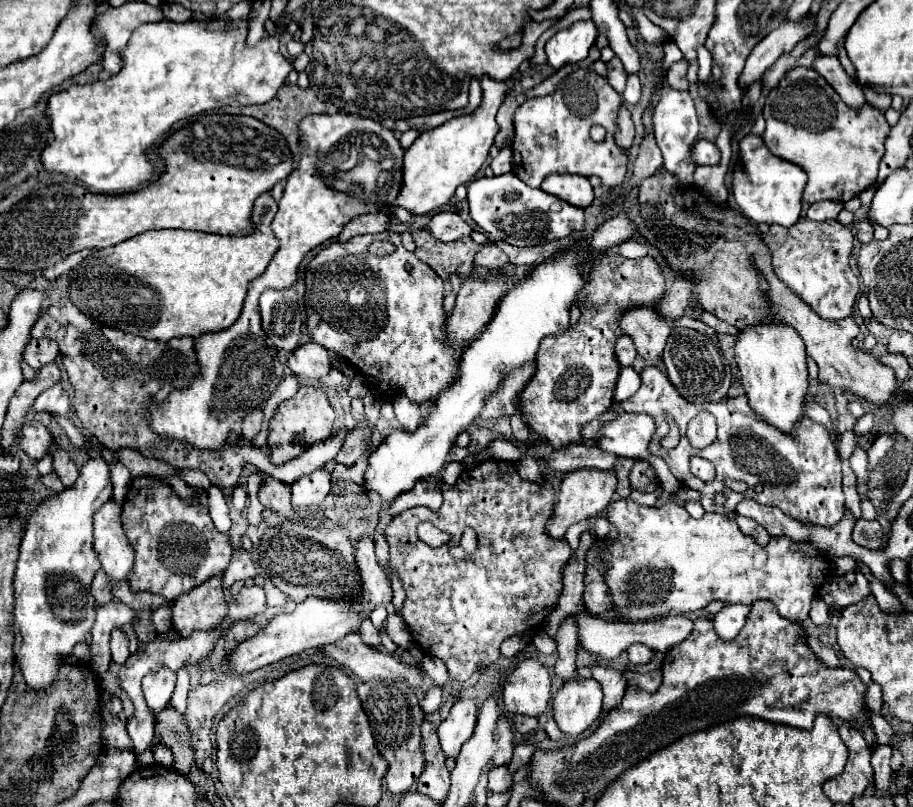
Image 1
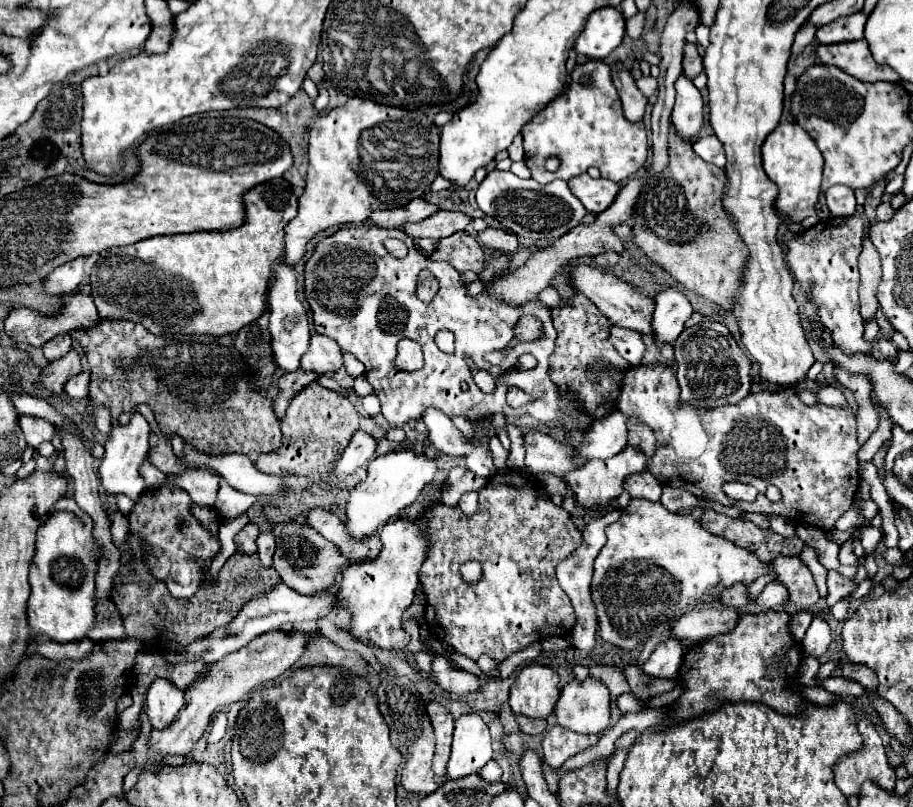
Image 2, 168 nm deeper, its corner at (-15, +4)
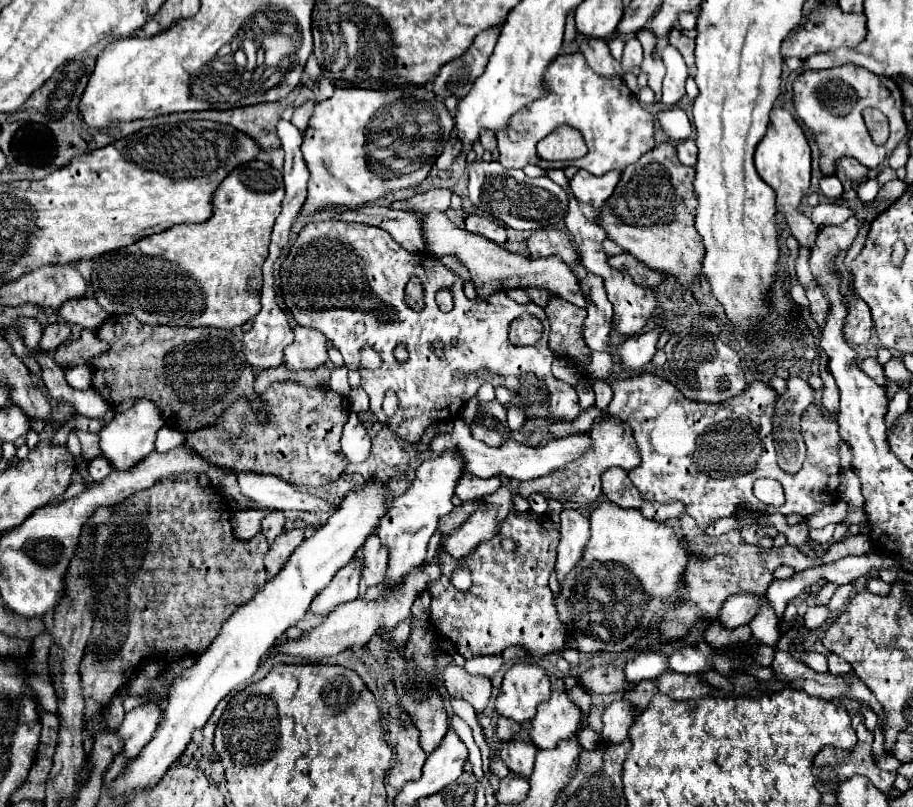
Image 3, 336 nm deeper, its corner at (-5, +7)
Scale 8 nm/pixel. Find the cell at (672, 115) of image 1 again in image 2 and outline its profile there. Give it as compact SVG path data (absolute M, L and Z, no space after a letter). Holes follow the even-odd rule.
M683 74L675 82L675 90L677 90L677 100L675 100L671 122L673 122L677 136L681 136L683 140L693 144L697 140L697 134L703 128L705 102L703 102L697 86Z

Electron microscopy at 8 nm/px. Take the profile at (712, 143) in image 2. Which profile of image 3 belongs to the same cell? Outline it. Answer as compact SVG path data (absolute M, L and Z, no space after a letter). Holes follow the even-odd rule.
M685 139L685 141L677 143L675 149L677 149L677 157L679 157L679 161L683 165L689 165L689 167L695 165L695 161L697 161L697 145L695 145L695 141Z

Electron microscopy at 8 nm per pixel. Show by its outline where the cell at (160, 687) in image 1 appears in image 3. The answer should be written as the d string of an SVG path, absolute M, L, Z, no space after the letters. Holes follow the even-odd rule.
M149 703L125 713L117 735L123 739L123 755L127 761L135 759L137 753L151 741L161 721L161 707Z

